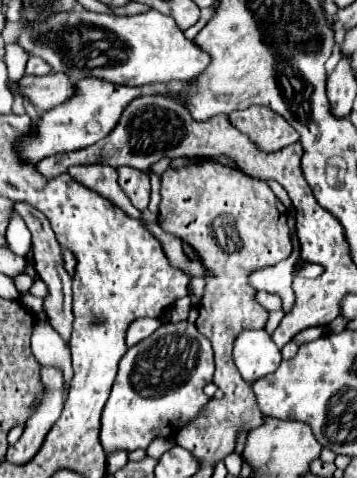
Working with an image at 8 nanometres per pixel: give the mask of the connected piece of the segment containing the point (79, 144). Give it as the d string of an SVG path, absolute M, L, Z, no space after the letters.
M86 77L78 81L78 93L74 99L68 99L66 103L42 113L42 119L36 127L36 131L30 135L30 139L22 139L18 143L20 147L20 157L32 163L38 163L40 159L60 153L60 151L72 151L72 149L82 149L98 139L106 137L114 129L114 123L118 121L118 115L130 103L130 99L144 95L144 87L126 87L126 85L116 85L104 79L94 79Z

